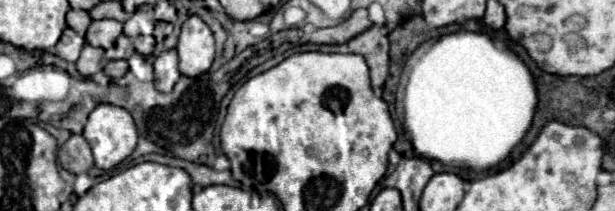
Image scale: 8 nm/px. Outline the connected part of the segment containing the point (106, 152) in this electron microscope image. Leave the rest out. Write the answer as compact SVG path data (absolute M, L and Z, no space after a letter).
M100 104L92 110L82 136L92 148L94 164L102 170L110 170L128 158L138 140L130 112L112 104Z

